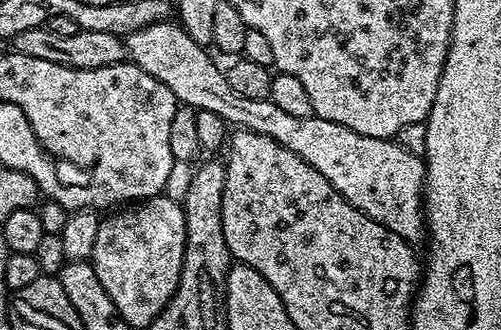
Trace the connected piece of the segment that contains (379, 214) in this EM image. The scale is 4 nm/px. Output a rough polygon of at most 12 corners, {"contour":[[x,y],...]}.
{"contour":[[178,22],[126,36],[130,62],[182,106],[217,113],[313,165],[415,245],[427,168],[271,98],[235,93]]}

